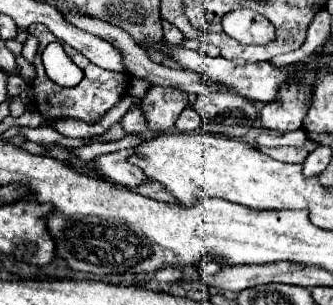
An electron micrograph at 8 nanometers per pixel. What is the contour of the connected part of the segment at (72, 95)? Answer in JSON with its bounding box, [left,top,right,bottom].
[29,25,129,125]

